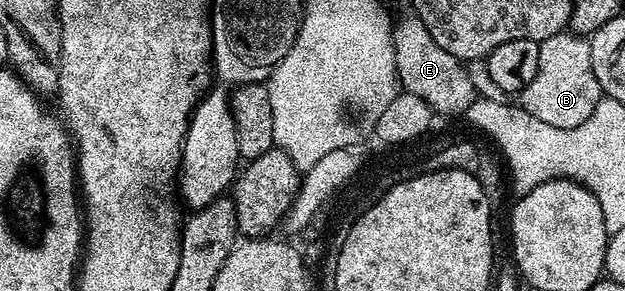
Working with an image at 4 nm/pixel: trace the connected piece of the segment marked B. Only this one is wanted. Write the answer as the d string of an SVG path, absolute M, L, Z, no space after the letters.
M566 31L541 41L539 47L539 70L531 83L521 90L519 104L535 119L551 127L570 130L590 118L603 96L591 67L590 43L584 36Z

